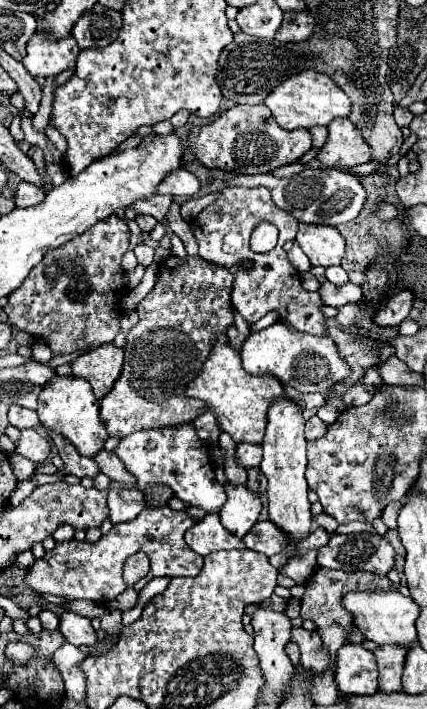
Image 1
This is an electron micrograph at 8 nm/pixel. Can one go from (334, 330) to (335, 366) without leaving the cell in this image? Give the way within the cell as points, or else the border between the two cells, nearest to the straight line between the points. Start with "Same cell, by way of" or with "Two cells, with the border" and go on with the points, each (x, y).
Two cells, with the border (324, 394), (330, 391), (335, 384), (341, 383), (350, 376), (350, 368), (339, 356), (337, 345), (330, 339), (330, 336), (326, 335)

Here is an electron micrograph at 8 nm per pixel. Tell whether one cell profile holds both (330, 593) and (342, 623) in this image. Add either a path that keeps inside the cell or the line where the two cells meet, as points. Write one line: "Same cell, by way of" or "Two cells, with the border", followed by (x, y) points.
Same cell, by way of (337, 608)

